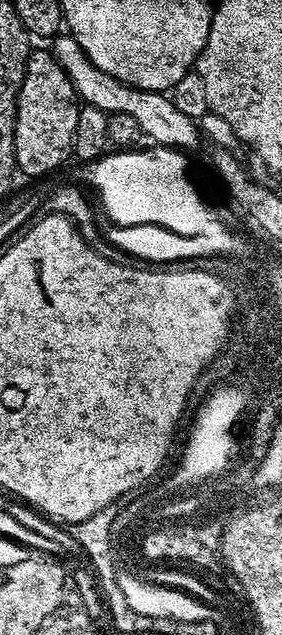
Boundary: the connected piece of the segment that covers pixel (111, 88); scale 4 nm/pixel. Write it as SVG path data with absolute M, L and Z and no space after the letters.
M71 36L57 37L54 42L54 53L58 64L62 64L70 84L76 89L77 99L83 105L98 108L106 115L123 112L126 116L134 116L141 135L147 141L149 138L152 141L149 143L157 147L189 152L188 150L194 149L199 144L200 130L196 127L195 120L178 103L171 102L167 93L159 90L139 90L122 80L114 80L114 76L102 72L102 68L98 68L98 64L94 64L94 60L90 60L90 56L82 52L78 40Z

